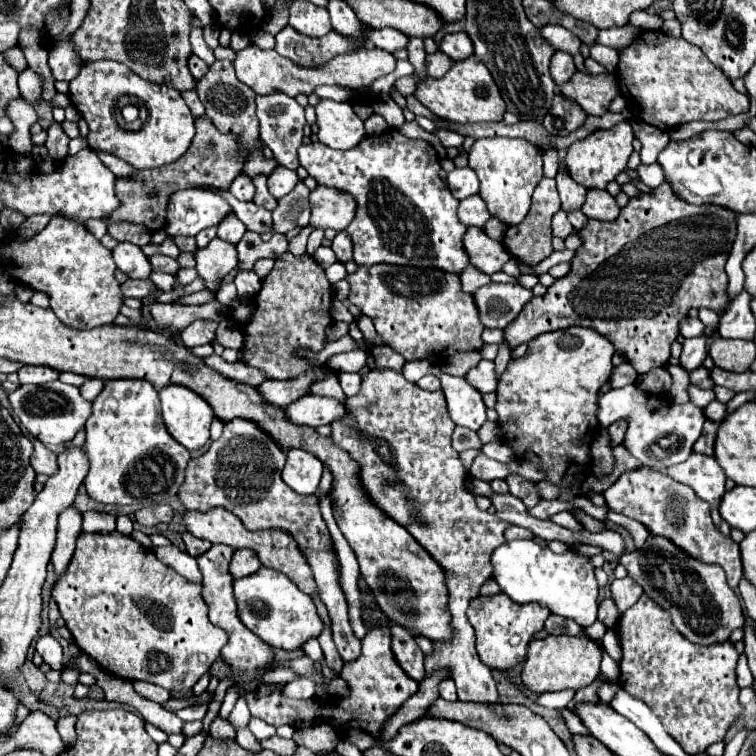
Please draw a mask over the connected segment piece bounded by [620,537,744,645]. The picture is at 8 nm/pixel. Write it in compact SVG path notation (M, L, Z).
M650 537L640 551L622 555L620 565L624 565L628 577L632 577L648 597L672 615L674 627L692 643L708 645L728 641L730 633L744 625L740 599L728 587L724 571L718 565L708 565L688 557L664 537Z

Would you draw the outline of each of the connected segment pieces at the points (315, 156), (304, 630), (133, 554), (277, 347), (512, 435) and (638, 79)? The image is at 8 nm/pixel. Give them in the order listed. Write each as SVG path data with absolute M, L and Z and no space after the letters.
M388 129L386 133L382 135L370 135L366 139L362 139L360 145L356 145L354 149L348 149L348 151L336 151L336 149L330 149L328 145L320 143L320 141L314 141L310 145L302 145L298 149L298 159L300 159L300 165L308 171L308 175L318 183L318 185L330 185L330 187L336 187L340 191L346 191L350 193L356 203L358 203L358 211L356 211L356 217L354 221L348 225L348 233L352 235L352 241L354 241L354 261L358 265L376 265L376 263L394 263L394 265L414 265L414 267L432 267L432 269L440 269L440 271L448 271L448 273L454 273L454 275L460 275L464 271L464 267L468 265L468 255L462 247L462 235L466 233L466 227L458 221L458 215L456 215L456 207L458 207L458 201L452 197L452 193L448 191L448 187L444 185L442 177L440 177L440 163L438 163L438 153L434 151L432 145L428 145L426 141L414 141L414 139L408 139L404 135L400 135L396 129Z
M260 567L254 575L236 579L234 597L238 603L240 621L252 633L256 633L260 639L264 639L264 643L268 643L272 647L280 647L286 651L302 649L302 645L308 639L318 637L324 629L324 623L316 613L314 601L306 593L302 593L286 575L282 575L274 569Z
M118 531L110 535L80 535L66 573L52 587L52 597L56 599L60 615L78 649L92 657L104 673L124 681L148 681L176 695L190 693L192 685L210 669L220 655L220 649L228 643L226 633L208 619L202 583L192 583L182 575L176 575L172 567L166 567L156 559L152 549L142 547L130 535Z
M284 253L276 259L274 269L262 281L262 289L256 295L256 313L242 327L246 333L246 347L238 353L238 359L246 365L262 369L272 379L292 379L312 367L294 357L292 353L300 347L308 347L312 351L320 351L326 345L326 327L330 319L330 301L332 301L332 285L328 283L324 269L310 255L294 257L292 253Z
M570 327L544 333L528 343L528 351L524 357L510 359L498 383L496 411L504 431L504 441L514 449L518 459L530 461L532 465L548 473L548 481L560 487L562 501L574 497L574 493L570 491L572 481L576 479L576 475L582 473L582 469L586 471L586 465L590 467L590 443L594 433L598 431L598 389L608 381L612 373L614 353L616 349L612 341L602 337L594 329Z
M644 31L632 45L618 51L618 81L626 107L632 115L660 131L670 131L690 121L720 121L728 115L748 111L746 95L732 87L732 81L712 65L704 53L684 39L674 39L664 31Z

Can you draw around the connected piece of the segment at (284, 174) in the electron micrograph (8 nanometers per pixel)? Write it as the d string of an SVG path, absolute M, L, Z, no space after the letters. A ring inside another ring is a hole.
M280 165L280 167L276 167L274 173L268 177L268 191L270 191L276 199L280 199L280 197L288 195L288 193L294 189L296 183L298 183L296 171L286 169L286 167Z

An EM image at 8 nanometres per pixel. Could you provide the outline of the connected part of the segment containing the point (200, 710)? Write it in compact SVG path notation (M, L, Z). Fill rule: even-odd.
M196 703L192 707L186 707L182 711L176 711L176 715L182 721L202 721L204 715L206 715L206 709L208 709L208 703Z

